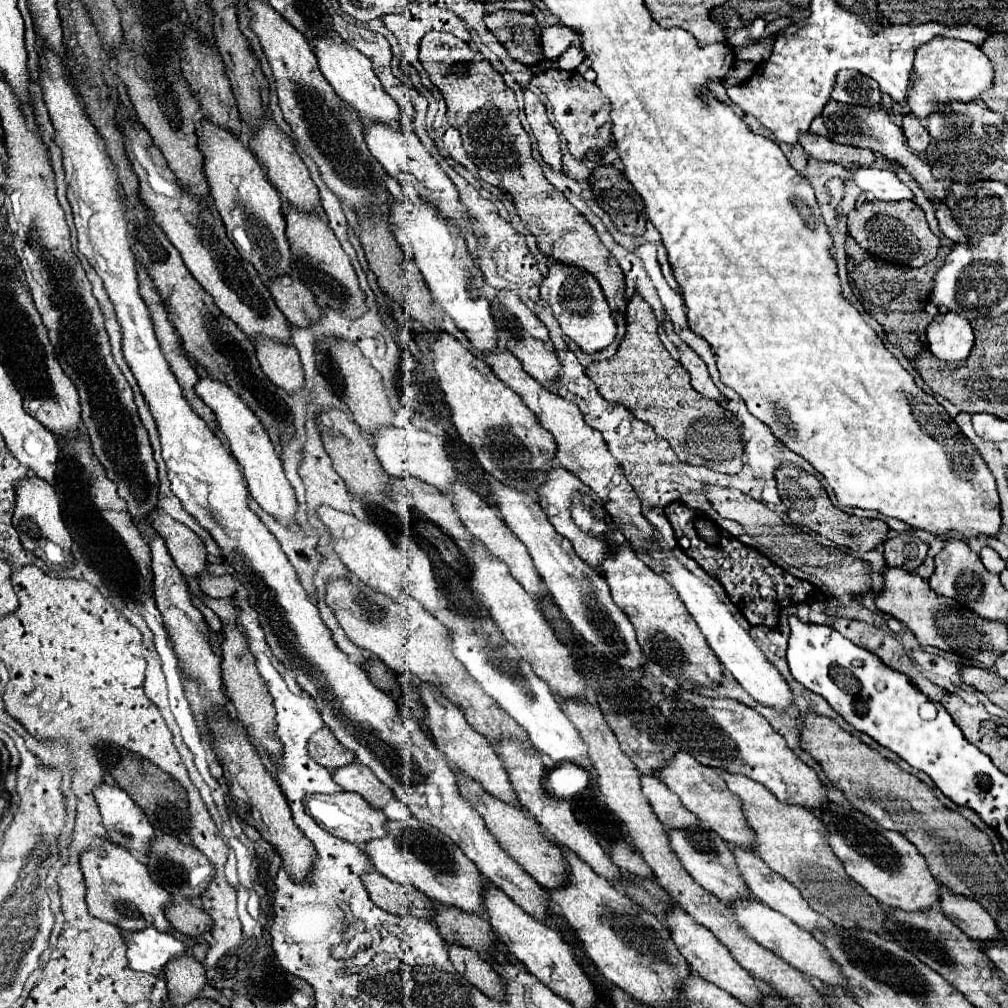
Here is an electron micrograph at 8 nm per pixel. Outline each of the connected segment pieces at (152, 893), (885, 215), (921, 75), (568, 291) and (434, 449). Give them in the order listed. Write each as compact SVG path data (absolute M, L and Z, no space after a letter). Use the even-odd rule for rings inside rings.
M95 840L93 846L103 846L105 856L99 856L97 852L83 852L81 858L81 868L87 884L87 906L89 912L95 918L101 918L109 924L119 926L125 932L133 930L145 930L149 926L157 928L159 932L169 930L169 920L165 916L165 908L171 906L171 894L157 886L147 870L145 864L137 862L137 858L129 852L123 850L121 846L107 844L103 840Z
M913 200L865 202L863 206L851 210L847 218L849 218L847 222L849 234L857 240L857 244L889 264L919 268L931 262L937 254L939 238L929 230L925 212Z
M933 38L915 50L911 78L913 84L907 92L907 104L915 118L927 120L939 110L941 104L949 104L953 100L969 104L977 100L981 94L993 88L993 78L993 62L983 54L979 46L955 38Z
M553 262L549 266L547 276L541 282L541 298L547 300L547 304L551 306L553 316L557 318L563 332L571 340L575 340L583 352L593 354L613 342L615 338L613 312L603 296L599 282L585 268L571 266L565 262Z
M397 426L383 428L373 434L373 448L375 448L375 454L381 462L381 466L385 468L385 472L395 478L405 478L405 472L407 472L409 476L435 486L443 494L451 494L451 486L457 482L455 462L447 454L443 438L437 438L425 430L411 428L411 432L409 432L409 430L397 428Z

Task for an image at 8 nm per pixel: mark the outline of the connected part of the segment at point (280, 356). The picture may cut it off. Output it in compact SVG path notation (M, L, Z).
M257 340L257 360L263 372L287 394L299 394L305 386L305 372L301 368L299 352L289 344L277 344L271 340Z

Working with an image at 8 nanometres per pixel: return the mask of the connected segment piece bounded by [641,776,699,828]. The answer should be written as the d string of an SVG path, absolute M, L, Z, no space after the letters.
M641 776L641 788L643 794L649 798L653 812L667 828L689 828L699 824L699 818L695 818L695 814L691 814L679 802L679 796L671 792L661 778Z

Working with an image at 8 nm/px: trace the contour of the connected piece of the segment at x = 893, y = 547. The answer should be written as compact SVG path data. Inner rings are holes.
M899 534L895 538L885 540L883 548L885 548L883 556L887 560L887 566L897 566L913 572L917 566L923 564L929 544L913 534Z

